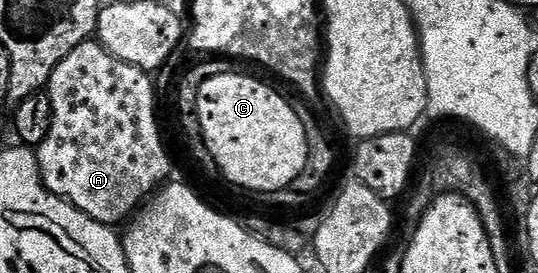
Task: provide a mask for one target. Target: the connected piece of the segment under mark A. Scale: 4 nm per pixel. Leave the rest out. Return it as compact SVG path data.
M89 39L74 47L74 51L70 51L70 55L66 55L66 59L62 59L62 63L54 67L54 75L50 75L48 80L46 92L50 95L50 107L54 107L54 119L50 119L50 135L46 135L46 139L42 139L42 143L35 146L40 178L44 180L44 186L49 193L63 197L75 209L90 215L90 219L103 225L116 227L119 226L119 221L127 222L171 178L168 176L172 173L172 161L168 158L168 149L164 146L163 135L160 134L160 121L156 118L156 89L148 77L151 76L145 70L118 59L106 46L100 44L99 40Z

